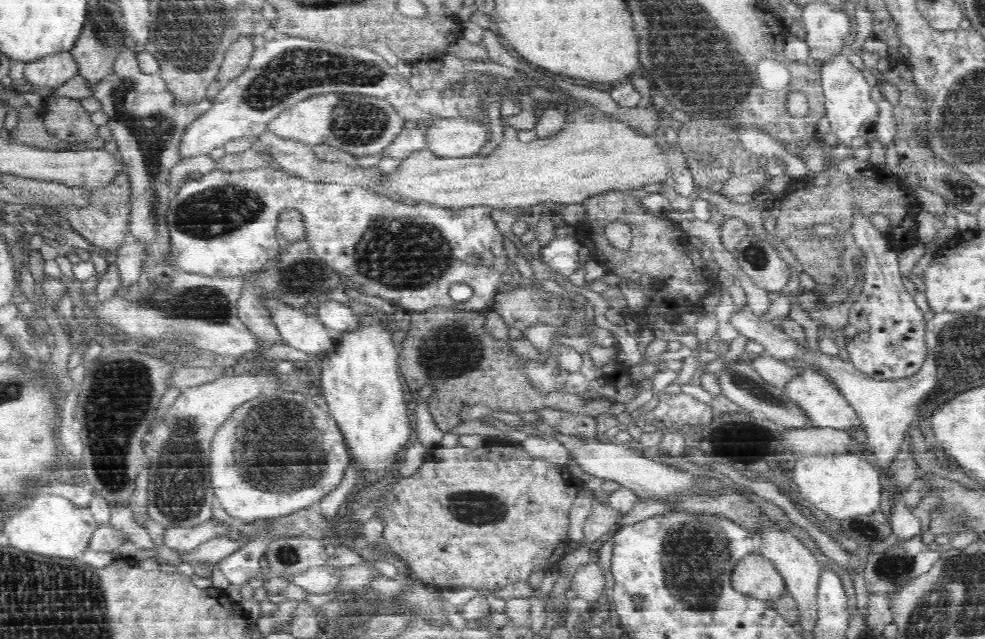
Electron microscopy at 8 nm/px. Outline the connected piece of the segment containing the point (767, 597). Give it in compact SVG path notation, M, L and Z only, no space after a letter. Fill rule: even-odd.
M758 552L746 556L733 570L732 586L738 592L762 599L770 606L788 594L784 577Z

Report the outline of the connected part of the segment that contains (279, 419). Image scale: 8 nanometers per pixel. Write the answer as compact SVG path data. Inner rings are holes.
M282 387L274 388L274 394L270 396L263 398L258 394L250 399L217 428L210 444L208 470L218 504L232 518L252 522L317 506L323 496L334 491L342 482L348 463L349 447L330 410L317 406L312 395L304 396Z

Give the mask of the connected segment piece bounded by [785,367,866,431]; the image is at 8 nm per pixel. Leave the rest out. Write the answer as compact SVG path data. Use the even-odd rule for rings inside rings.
M804 367L804 370L799 375L788 381L785 389L788 391L789 398L808 413L808 417L812 419L812 423L816 427L851 431L866 428L866 425L860 419L860 415L856 413L856 408L846 400L841 389L834 386L834 383L832 384L826 376L818 374L811 368Z

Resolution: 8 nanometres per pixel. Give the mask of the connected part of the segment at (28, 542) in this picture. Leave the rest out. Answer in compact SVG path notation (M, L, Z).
M38 494L26 508L16 512L6 524L4 534L8 536L10 544L20 550L30 550L48 556L62 556L62 558L80 558L90 544L96 521L89 507L78 507L66 497L53 494Z

